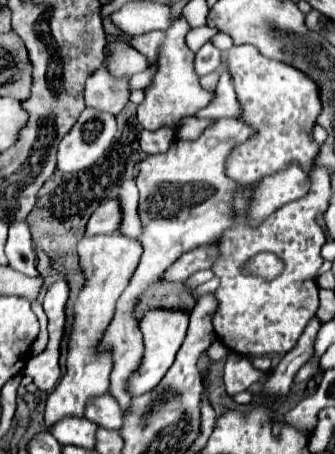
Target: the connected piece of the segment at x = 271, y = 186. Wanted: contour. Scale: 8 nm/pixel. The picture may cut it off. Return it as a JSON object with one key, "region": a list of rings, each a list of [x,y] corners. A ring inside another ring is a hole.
{"region":[[[290,165],[286,171],[274,177],[264,177],[256,189],[250,203],[250,223],[264,221],[274,209],[304,197],[308,193],[308,177],[298,165]]]}

